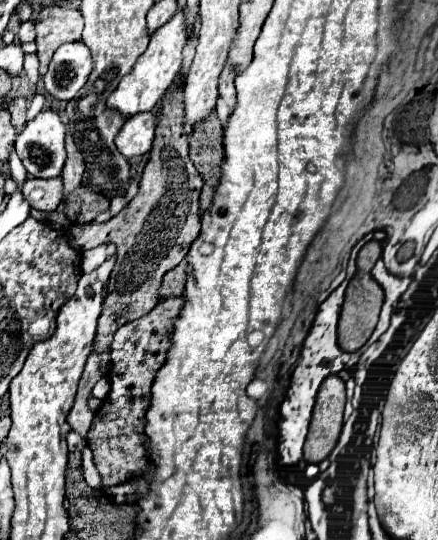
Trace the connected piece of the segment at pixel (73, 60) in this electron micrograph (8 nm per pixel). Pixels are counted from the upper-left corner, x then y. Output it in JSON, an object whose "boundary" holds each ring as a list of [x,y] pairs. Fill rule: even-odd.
{"boundary":[[[73,41],[61,45],[43,77],[45,89],[63,101],[69,101],[77,95],[77,91],[85,85],[91,73],[93,61],[87,45],[83,41]]]}

